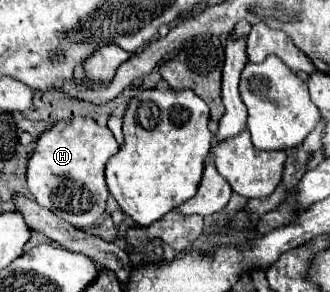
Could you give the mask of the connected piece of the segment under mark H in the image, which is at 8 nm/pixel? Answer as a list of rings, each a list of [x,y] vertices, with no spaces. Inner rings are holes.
[[[73,117],[67,121],[57,121],[37,139],[35,153],[29,159],[29,167],[27,167],[27,187],[35,197],[35,201],[47,207],[51,213],[55,213],[59,219],[67,221],[75,229],[91,227],[105,211],[105,201],[109,197],[109,189],[105,185],[105,163],[111,155],[117,153],[117,149],[119,145],[113,133],[109,131],[109,127],[99,125],[91,117]]]

